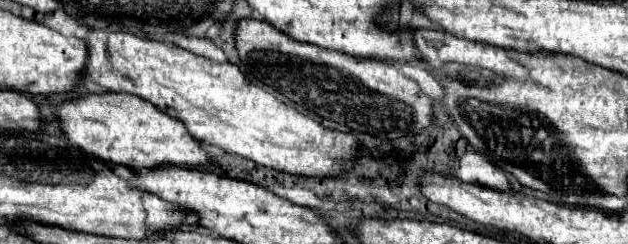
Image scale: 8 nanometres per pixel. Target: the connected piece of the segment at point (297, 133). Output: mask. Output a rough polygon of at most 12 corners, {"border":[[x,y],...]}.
{"border":[[89,27],[81,73],[301,177],[359,147],[233,63]]}

